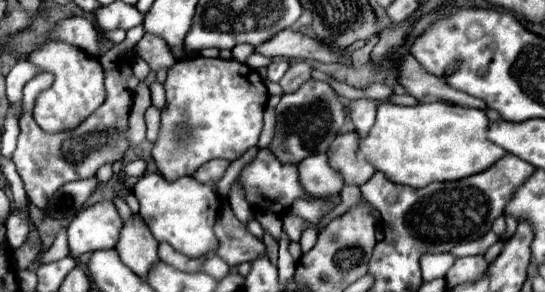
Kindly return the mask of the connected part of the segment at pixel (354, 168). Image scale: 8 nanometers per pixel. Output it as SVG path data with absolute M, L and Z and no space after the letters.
M356 132L338 134L336 140L328 148L328 160L330 160L332 168L336 168L344 176L344 182L348 182L348 184L362 186L376 172L374 166L368 164L360 156Z

